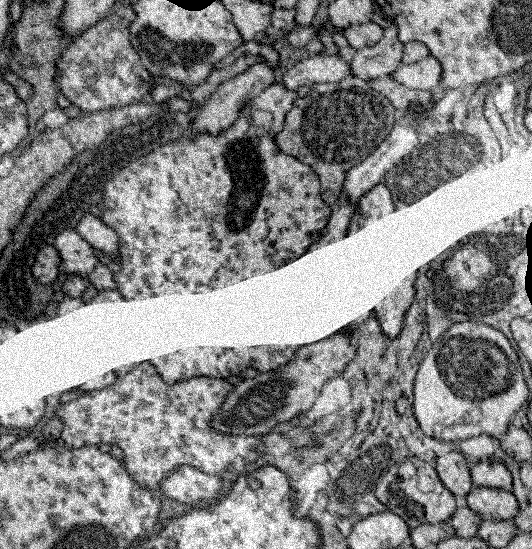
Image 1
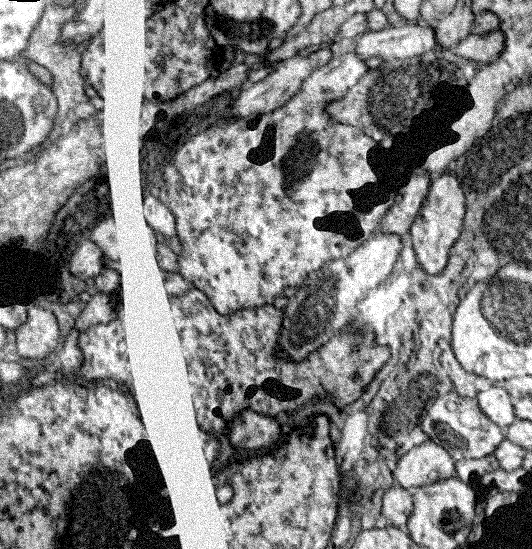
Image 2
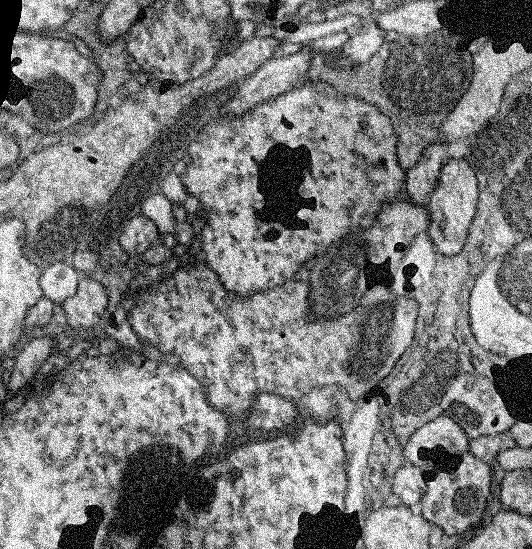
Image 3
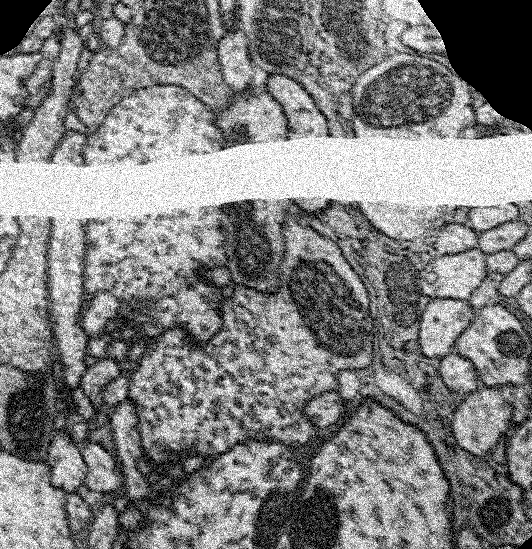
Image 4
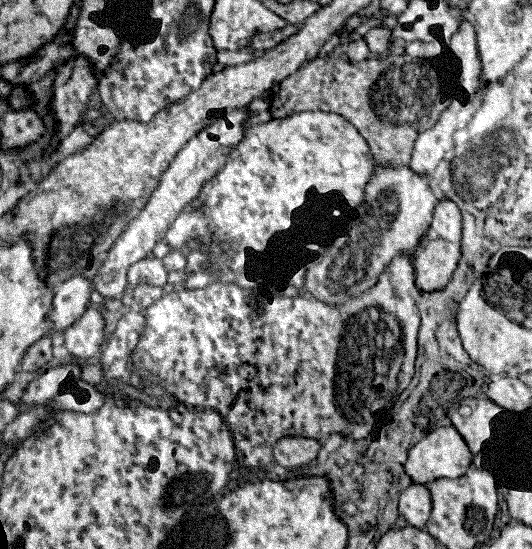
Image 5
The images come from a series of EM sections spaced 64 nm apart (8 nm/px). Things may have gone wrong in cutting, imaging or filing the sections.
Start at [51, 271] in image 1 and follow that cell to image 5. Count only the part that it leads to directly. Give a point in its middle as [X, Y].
[151, 272]

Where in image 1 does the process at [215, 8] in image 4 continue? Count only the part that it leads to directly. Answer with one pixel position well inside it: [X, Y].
[335, 129]

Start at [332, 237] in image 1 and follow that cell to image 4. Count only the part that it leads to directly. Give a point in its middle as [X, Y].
[236, 65]

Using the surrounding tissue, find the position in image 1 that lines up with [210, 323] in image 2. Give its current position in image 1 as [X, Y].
[158, 393]

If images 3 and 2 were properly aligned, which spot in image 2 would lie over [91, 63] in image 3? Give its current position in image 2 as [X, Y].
[40, 89]

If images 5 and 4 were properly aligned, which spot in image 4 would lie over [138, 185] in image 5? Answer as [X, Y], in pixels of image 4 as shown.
[38, 322]

